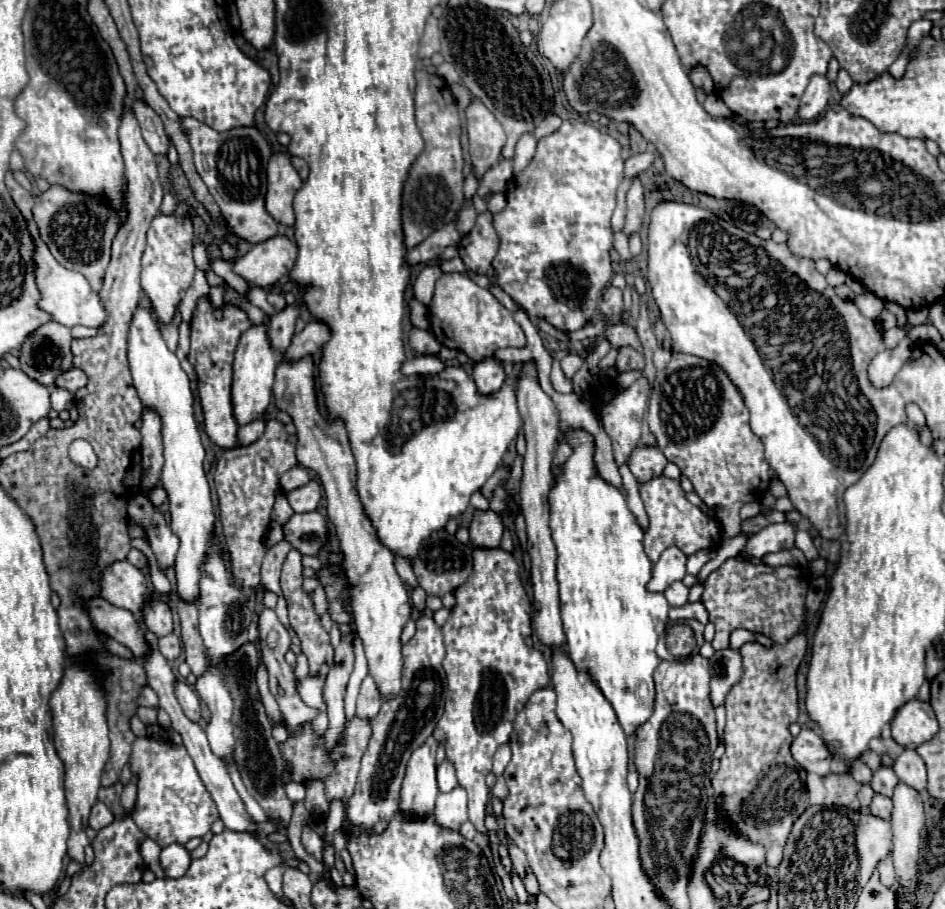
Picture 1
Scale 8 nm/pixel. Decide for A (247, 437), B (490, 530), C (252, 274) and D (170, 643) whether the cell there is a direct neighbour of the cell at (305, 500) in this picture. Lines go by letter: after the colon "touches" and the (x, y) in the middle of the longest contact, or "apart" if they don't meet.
A: apart
B: apart
C: apart
D: apart

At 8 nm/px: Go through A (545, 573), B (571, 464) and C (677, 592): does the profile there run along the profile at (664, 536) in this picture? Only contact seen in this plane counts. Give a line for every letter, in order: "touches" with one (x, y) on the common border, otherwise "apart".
A: apart
B: touches (644, 548)
C: apart

